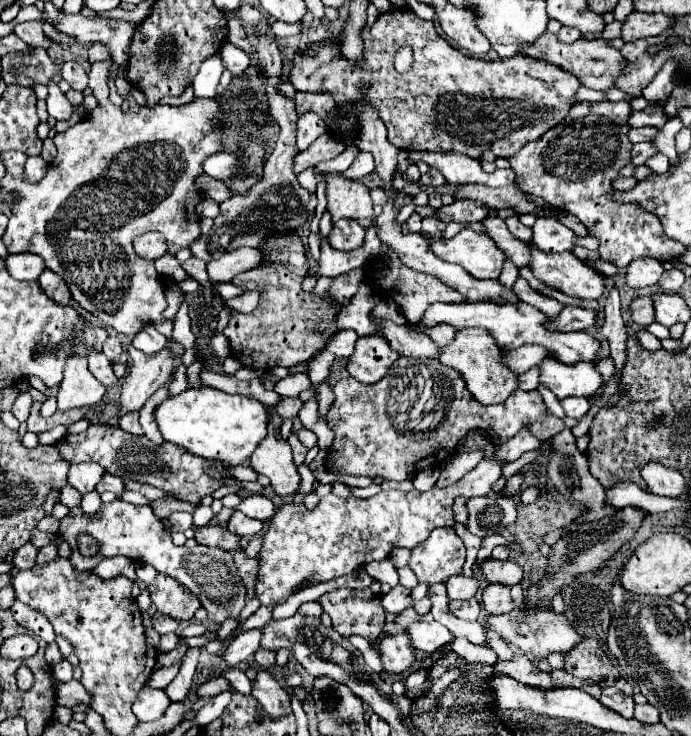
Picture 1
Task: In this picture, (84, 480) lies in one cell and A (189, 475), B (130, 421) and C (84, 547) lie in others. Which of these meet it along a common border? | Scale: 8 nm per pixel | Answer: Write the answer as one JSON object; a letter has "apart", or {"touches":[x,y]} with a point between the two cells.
{"A":{"touches":[90,462]},"B":"apart","C":"apart"}

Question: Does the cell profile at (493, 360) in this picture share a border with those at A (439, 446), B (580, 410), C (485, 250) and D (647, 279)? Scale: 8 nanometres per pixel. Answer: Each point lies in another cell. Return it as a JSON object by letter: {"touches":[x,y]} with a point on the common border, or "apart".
{"A":{"touches":[463,380]},"B":"apart","C":"apart","D":"apart"}

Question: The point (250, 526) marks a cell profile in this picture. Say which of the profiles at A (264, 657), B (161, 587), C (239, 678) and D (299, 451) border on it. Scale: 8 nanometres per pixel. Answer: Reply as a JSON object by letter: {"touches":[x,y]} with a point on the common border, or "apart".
{"A":"apart","B":"apart","C":"apart","D":"apart"}

